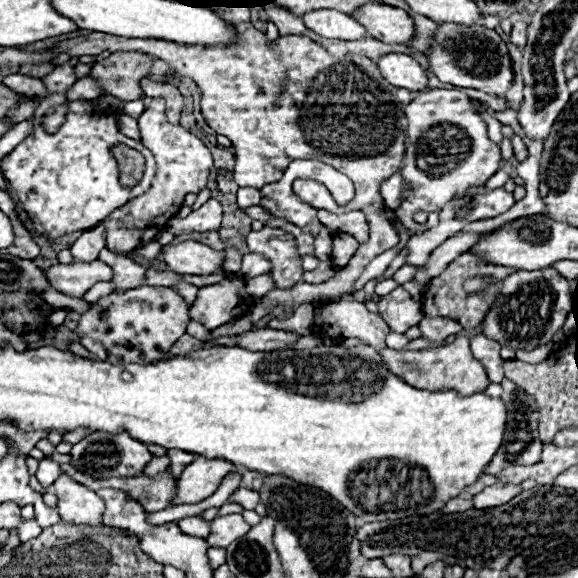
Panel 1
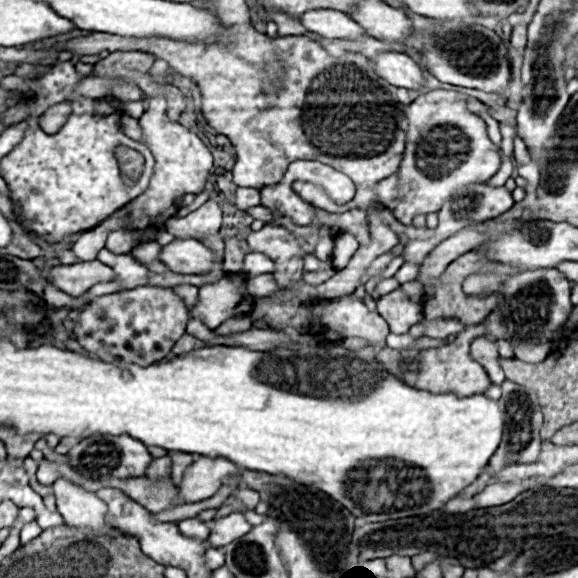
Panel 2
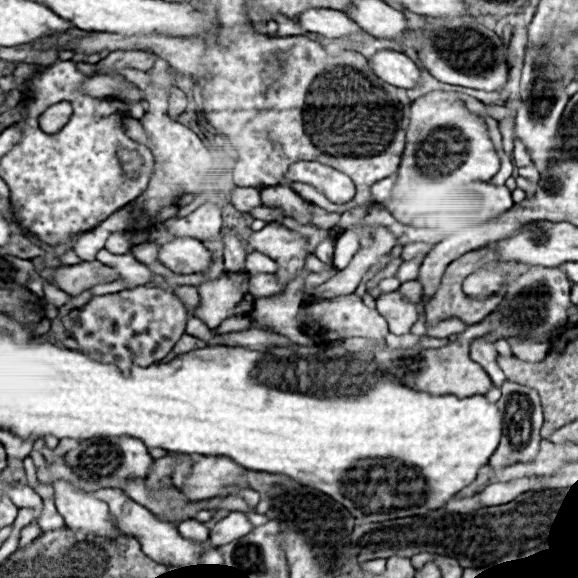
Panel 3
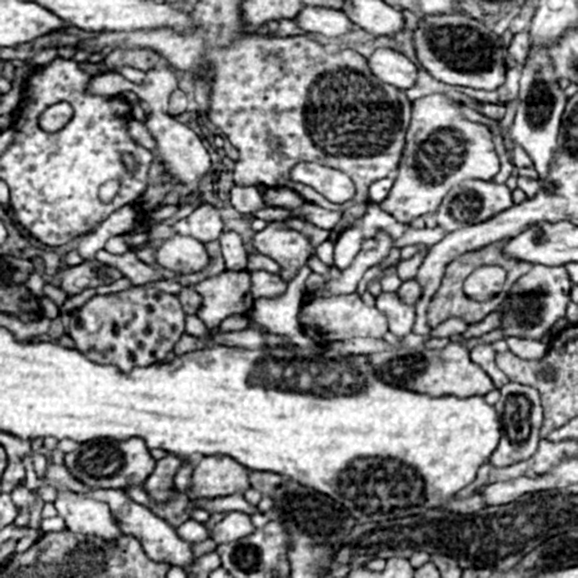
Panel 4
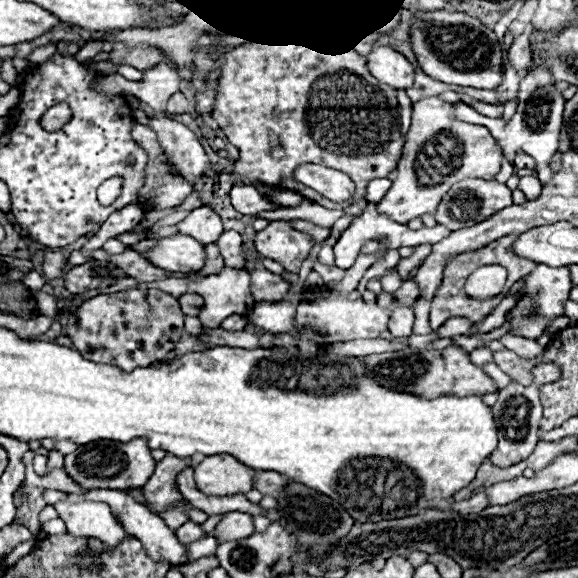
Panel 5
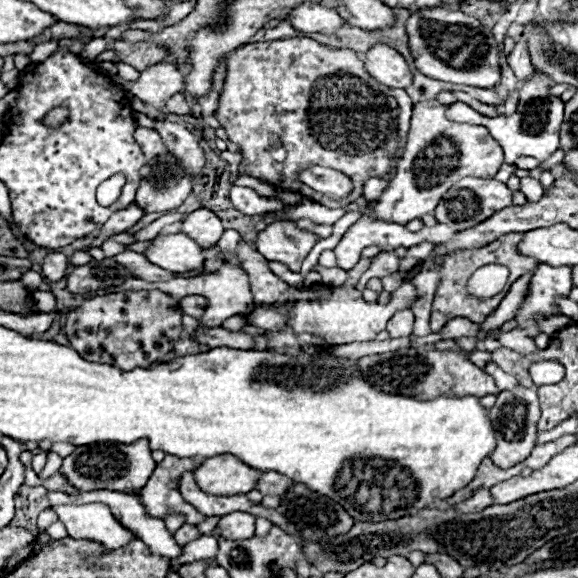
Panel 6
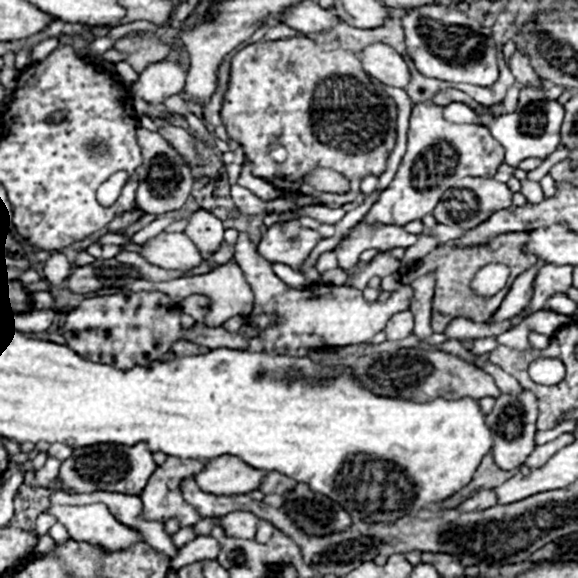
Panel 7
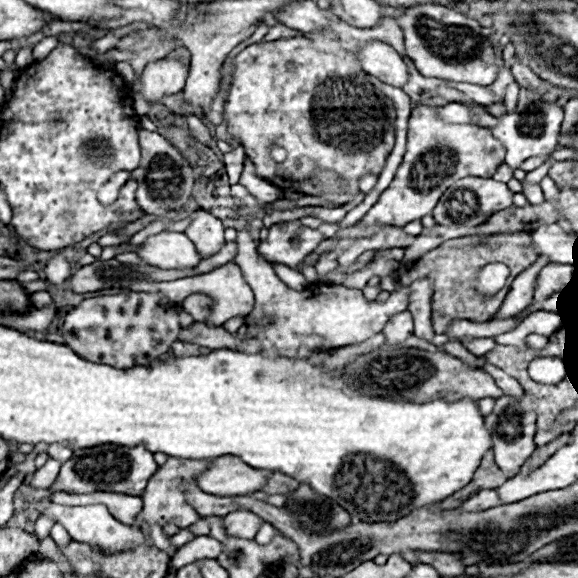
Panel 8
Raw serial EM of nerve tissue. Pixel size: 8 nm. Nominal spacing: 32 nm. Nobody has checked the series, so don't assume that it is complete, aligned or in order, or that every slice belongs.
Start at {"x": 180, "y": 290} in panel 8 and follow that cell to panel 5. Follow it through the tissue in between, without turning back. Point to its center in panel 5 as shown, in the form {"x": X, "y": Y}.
{"x": 227, "y": 294}

